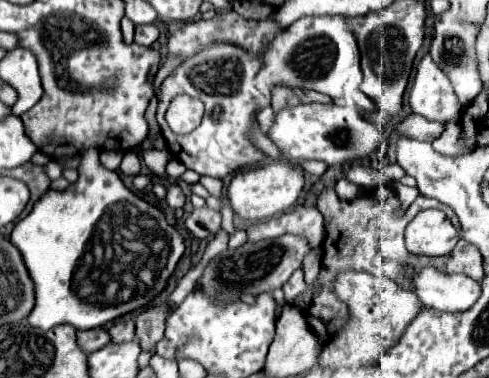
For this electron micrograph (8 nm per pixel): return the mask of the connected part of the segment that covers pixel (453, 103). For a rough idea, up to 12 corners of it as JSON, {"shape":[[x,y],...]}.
{"shape":[[429,54],[419,62],[409,106],[437,122],[463,104]]}

